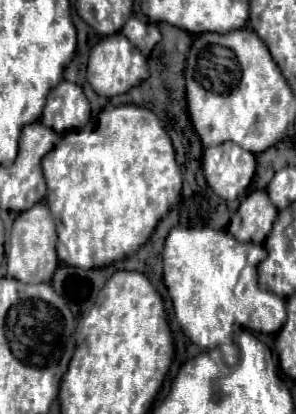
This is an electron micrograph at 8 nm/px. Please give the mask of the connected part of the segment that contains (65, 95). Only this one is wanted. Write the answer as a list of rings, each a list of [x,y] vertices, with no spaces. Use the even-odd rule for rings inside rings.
[[[62,80],[50,94],[44,107],[41,123],[54,128],[58,134],[70,128],[84,128],[90,120],[90,102],[78,84]]]

